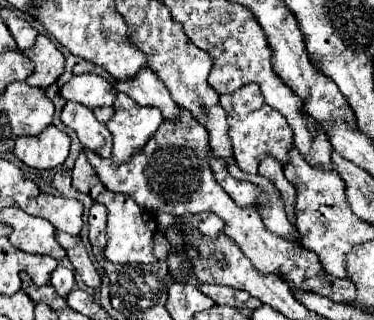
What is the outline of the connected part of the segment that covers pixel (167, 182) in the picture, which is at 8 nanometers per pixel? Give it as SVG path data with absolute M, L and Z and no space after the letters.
M181 110L181 122L177 122L177 126L173 126L173 122L163 122L155 138L151 138L149 144L145 146L145 150L139 156L133 156L125 164L113 164L111 158L99 158L97 154L89 150L85 152L87 152L89 162L97 170L99 180L105 184L107 190L127 194L143 208L153 208L153 210L167 212L167 214L181 216L181 218L187 218L199 212L215 212L225 222L223 232L239 242L241 250L249 254L249 260L257 264L259 270L279 274L285 280L293 280L297 288L317 292L335 302L355 300L353 282L349 282L347 278L341 280L341 278L329 276L325 274L323 268L319 272L317 254L301 246L293 246L293 242L285 242L285 238L277 238L275 234L269 234L269 230L265 230L261 216L253 204L237 206L233 198L229 198L229 194L215 180L215 174L209 166L209 154L211 154L209 132L199 122L193 122L187 110Z

